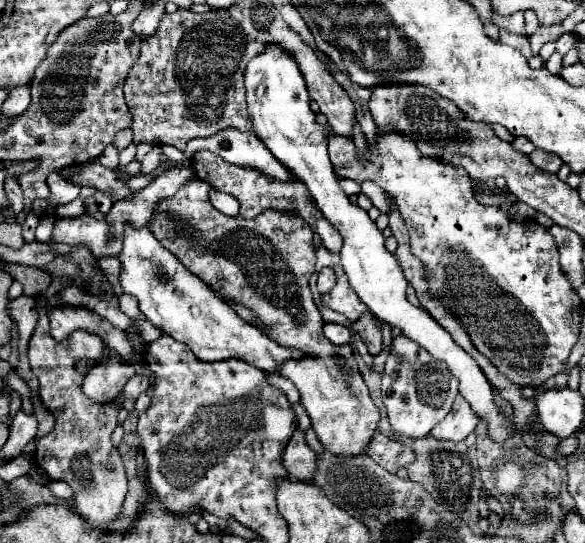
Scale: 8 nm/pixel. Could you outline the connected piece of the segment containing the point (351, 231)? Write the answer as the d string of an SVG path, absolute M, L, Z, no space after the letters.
M269 45L265 49L265 53L253 57L249 63L247 63L247 69L245 69L245 91L247 91L247 111L249 111L249 119L251 119L251 125L253 125L253 131L255 135L265 143L265 147L275 155L275 159L279 159L299 181L303 181L311 193L311 197L315 199L319 211L325 215L327 221L333 223L333 227L341 233L343 237L343 247L341 247L341 265L349 277L349 283L351 287L355 289L355 293L359 295L359 299L367 305L367 309L377 317L377 319L383 319L385 323L389 323L391 327L399 327L403 329L405 337L409 337L411 341L415 341L417 345L421 345L423 349L427 349L435 359L441 359L447 363L449 371L459 379L459 393L467 399L467 403L473 407L473 411L487 421L489 425L489 437L497 443L503 443L511 437L511 425L507 423L507 419L503 417L503 413L497 409L495 401L493 401L493 387L489 385L489 381L485 379L483 371L479 369L479 365L475 363L475 359L465 353L453 339L451 335L423 309L423 307L415 307L407 301L405 297L405 289L407 289L407 279L403 277L403 271L397 263L397 259L385 249L383 245L383 235L381 231L377 229L377 225L369 219L367 211L363 211L361 207L357 205L351 205L349 197L343 193L343 189L339 187L339 177L335 175L335 169L329 161L329 155L327 155L327 141L329 141L329 129L319 125L315 121L315 113L311 111L309 107L309 93L307 93L307 85L305 85L305 79L303 75L299 73L299 67L297 63L287 55L283 53L279 47L275 45Z

